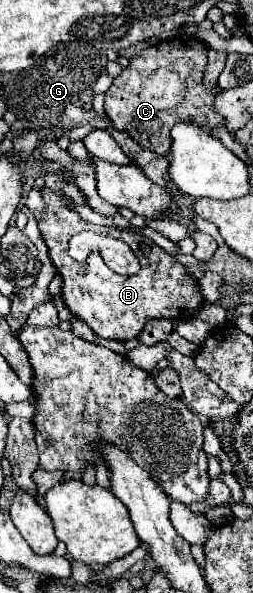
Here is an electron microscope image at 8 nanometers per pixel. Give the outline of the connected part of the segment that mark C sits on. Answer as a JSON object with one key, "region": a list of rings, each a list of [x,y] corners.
{"region":[[[188,35],[162,41],[134,55],[104,95],[104,111],[114,127],[126,131],[144,149],[164,155],[170,149],[170,127],[178,121],[206,127],[224,125],[222,117],[214,111],[216,93],[202,87],[206,55],[208,47]]]}

